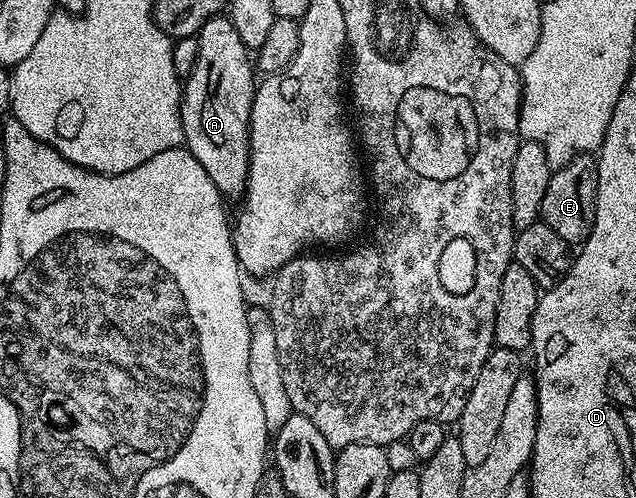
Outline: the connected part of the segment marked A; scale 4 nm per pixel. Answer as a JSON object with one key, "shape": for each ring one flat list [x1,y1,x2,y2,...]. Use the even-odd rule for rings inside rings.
{"shape":[[227,17,207,20,196,36,199,57,181,93,184,146,207,169,207,177,215,181,222,197,241,197,249,180,249,114,253,108,255,63,250,48,239,41,239,33]]}

